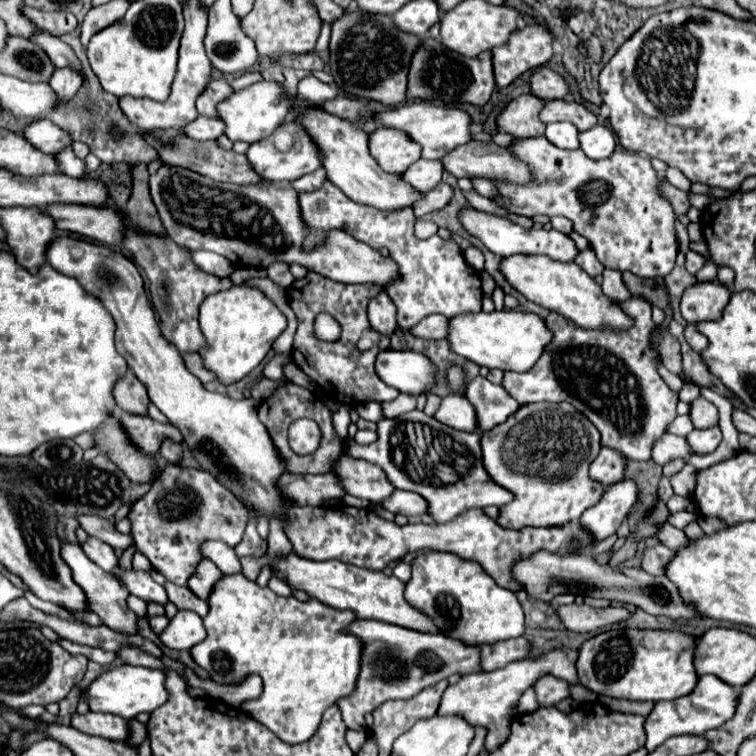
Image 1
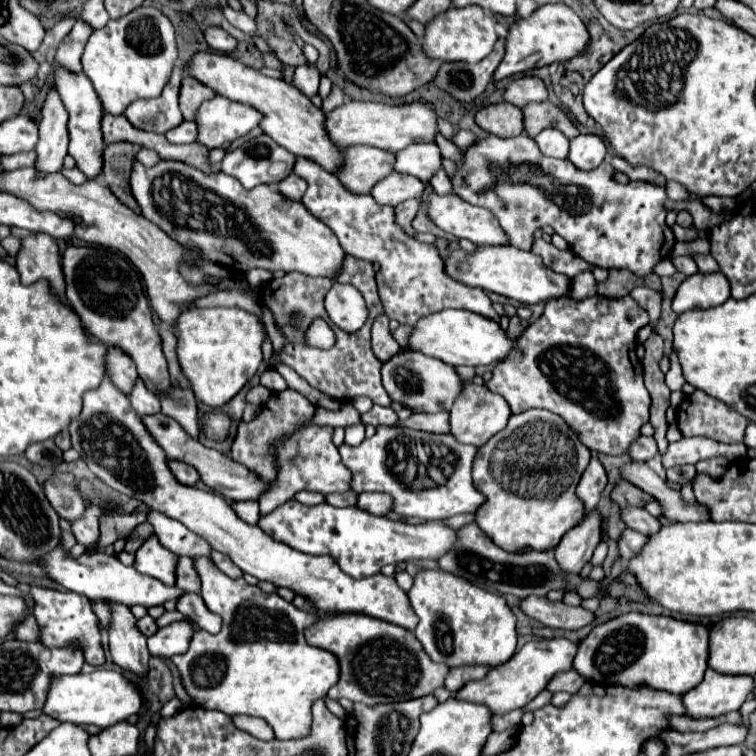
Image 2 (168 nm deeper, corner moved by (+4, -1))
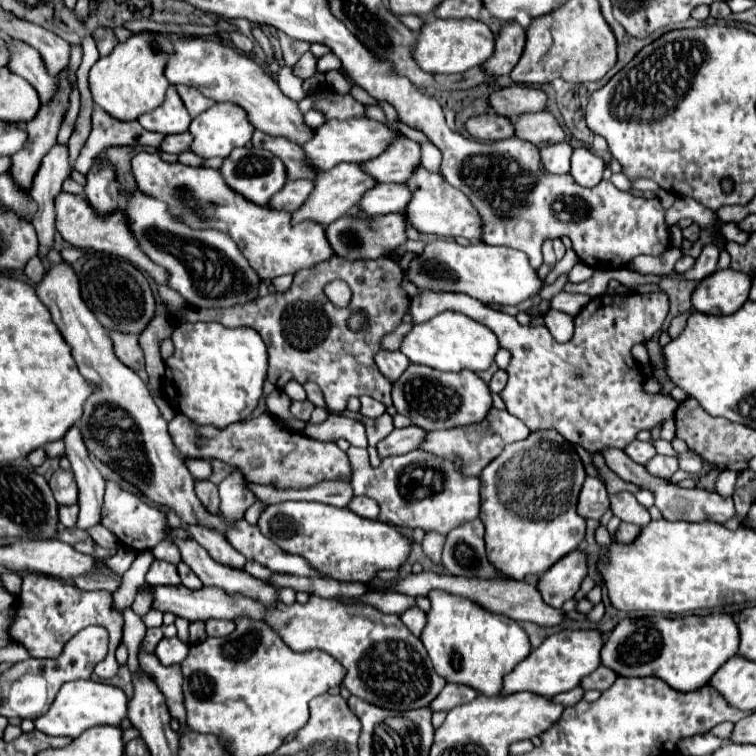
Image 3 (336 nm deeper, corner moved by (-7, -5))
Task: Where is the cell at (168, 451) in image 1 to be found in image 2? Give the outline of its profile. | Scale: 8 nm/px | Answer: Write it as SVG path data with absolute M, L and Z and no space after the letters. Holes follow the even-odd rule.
M169 461L169 469L171 469L173 475L177 477L177 481L183 483L183 485L195 487L197 481L199 481L197 469L193 469L193 467L187 465L187 463L181 463L181 461Z

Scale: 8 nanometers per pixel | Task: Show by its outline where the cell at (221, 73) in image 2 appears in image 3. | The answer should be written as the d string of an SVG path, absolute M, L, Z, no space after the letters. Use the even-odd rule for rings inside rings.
M176 39L174 55L170 57L164 73L174 85L192 85L218 103L228 101L240 105L248 113L250 123L272 137L286 137L290 141L296 141L298 145L304 145L304 141L308 141L308 137L316 133L316 129L304 123L304 113L300 111L298 103L286 97L278 83L260 65L256 65L254 59L238 53L232 47L220 45L218 41Z

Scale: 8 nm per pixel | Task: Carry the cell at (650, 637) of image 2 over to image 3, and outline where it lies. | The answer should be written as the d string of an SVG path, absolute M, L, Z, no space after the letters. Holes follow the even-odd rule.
M714 613L706 617L690 615L690 617L678 617L678 619L668 619L662 615L624 617L608 635L600 657L602 657L602 665L618 673L618 677L658 677L666 681L672 689L696 691L708 685L710 677L720 669L720 665L724 665L732 655L736 655L738 641L740 641L738 627L732 615L726 615L726 613Z

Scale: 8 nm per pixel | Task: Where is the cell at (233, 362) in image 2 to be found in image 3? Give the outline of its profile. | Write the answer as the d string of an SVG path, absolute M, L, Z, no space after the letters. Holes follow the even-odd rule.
M180 323L174 333L174 355L166 359L166 381L176 385L172 405L192 421L226 427L244 421L262 395L268 351L256 329L224 327L220 323Z

